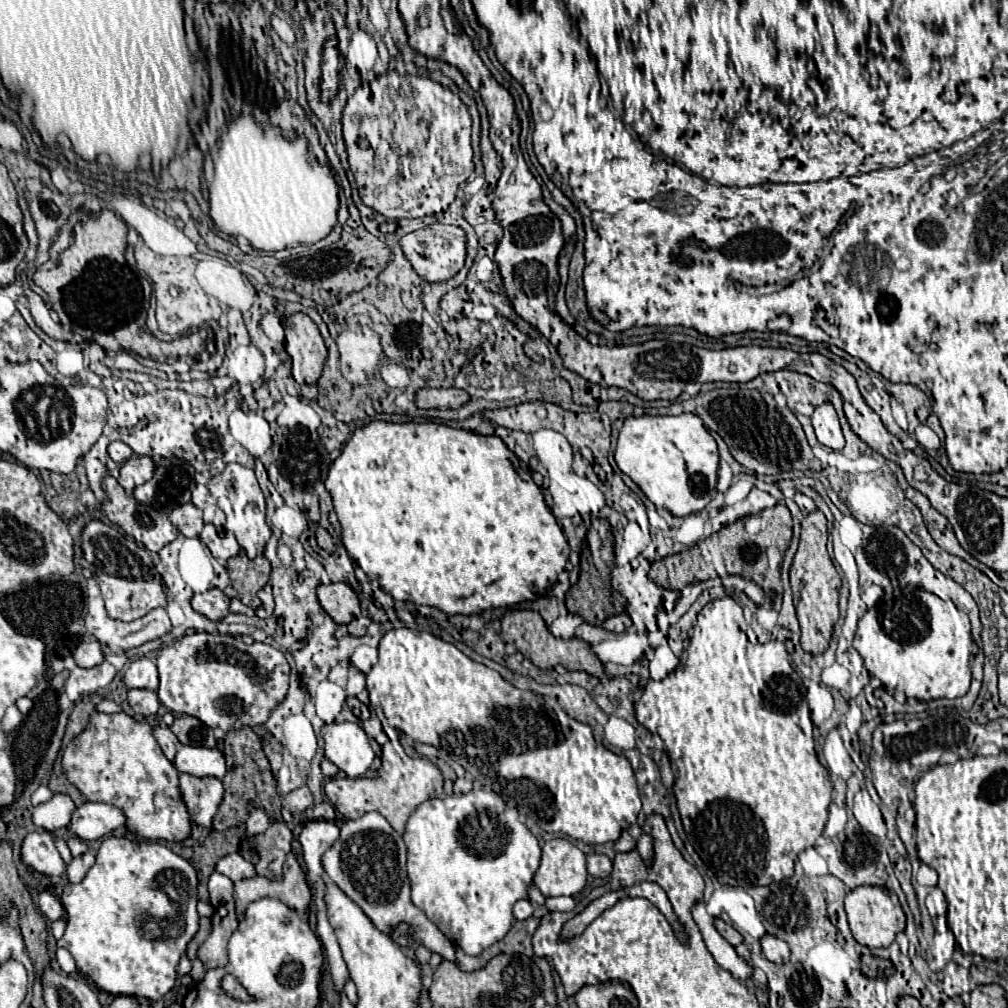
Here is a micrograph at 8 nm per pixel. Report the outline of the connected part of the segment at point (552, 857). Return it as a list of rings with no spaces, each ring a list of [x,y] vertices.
[[[563,838],[545,842],[533,884],[543,896],[575,896],[587,880],[585,854]]]

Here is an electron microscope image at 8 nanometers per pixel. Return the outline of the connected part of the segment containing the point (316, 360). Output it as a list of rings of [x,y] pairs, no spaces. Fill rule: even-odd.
[[[293,314],[285,320],[285,348],[293,360],[293,378],[299,384],[317,384],[327,348],[319,328],[307,314]]]

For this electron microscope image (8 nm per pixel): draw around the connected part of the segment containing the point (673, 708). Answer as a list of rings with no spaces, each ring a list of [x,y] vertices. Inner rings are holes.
[[[731,596],[713,600],[707,606],[703,606],[703,610],[699,612],[699,618],[697,618],[695,632],[689,639],[689,648],[681,656],[679,668],[675,672],[671,672],[667,678],[663,678],[661,682],[649,680],[643,690],[641,700],[635,704],[635,716],[639,720],[639,724],[643,724],[651,734],[657,732],[661,736],[671,762],[675,762],[675,766],[679,770],[679,778],[675,782],[675,798],[677,798],[677,808],[682,824],[687,832],[687,840],[693,844],[695,852],[713,870],[713,874],[717,876],[717,880],[721,884],[741,886],[741,888],[767,886],[771,882],[779,882],[783,878],[793,876],[793,864],[795,864],[797,854],[807,846],[815,846],[817,838],[823,834],[823,828],[827,822],[827,808],[831,804],[831,792],[833,792],[829,772],[817,760],[817,754],[815,754],[813,722],[809,718],[809,706],[807,706],[807,698],[805,698],[807,690],[805,690],[801,678],[793,672],[785,646],[777,640],[753,646],[747,640],[745,630],[747,630],[747,624],[743,620],[743,610]]]

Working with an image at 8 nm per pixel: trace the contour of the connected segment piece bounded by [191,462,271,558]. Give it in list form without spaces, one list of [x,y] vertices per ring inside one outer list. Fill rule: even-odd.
[[[235,462],[227,464],[221,474],[208,478],[207,484],[196,483],[191,495],[191,502],[200,510],[215,510],[213,524],[233,532],[249,558],[255,558],[259,552],[263,552],[267,540],[271,538],[271,528],[265,522],[265,498],[251,468]]]

